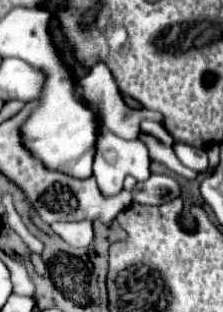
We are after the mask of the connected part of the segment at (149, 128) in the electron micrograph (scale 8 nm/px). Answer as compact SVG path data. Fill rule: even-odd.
M144 121L140 127L142 127L142 131L144 131L144 133L148 133L148 135L156 137L160 143L164 143L164 145L168 145L168 147L172 147L172 145L174 145L172 137L168 135L168 131L166 131L160 123L156 123L156 121Z

